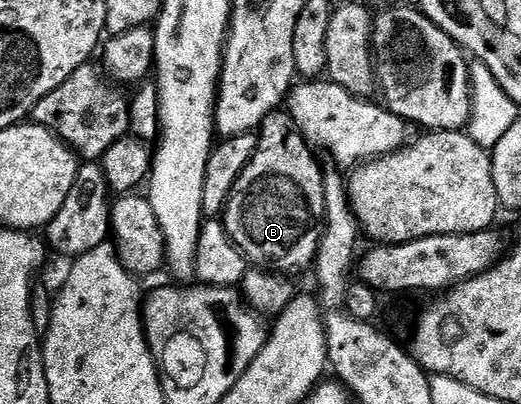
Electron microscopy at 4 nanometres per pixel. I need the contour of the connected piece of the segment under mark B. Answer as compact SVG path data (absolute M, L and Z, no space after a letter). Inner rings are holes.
M279 108L263 120L258 150L236 180L224 211L228 236L247 263L283 276L294 276L297 270L315 265L326 217L324 170L318 167L305 136L293 130L289 116Z

